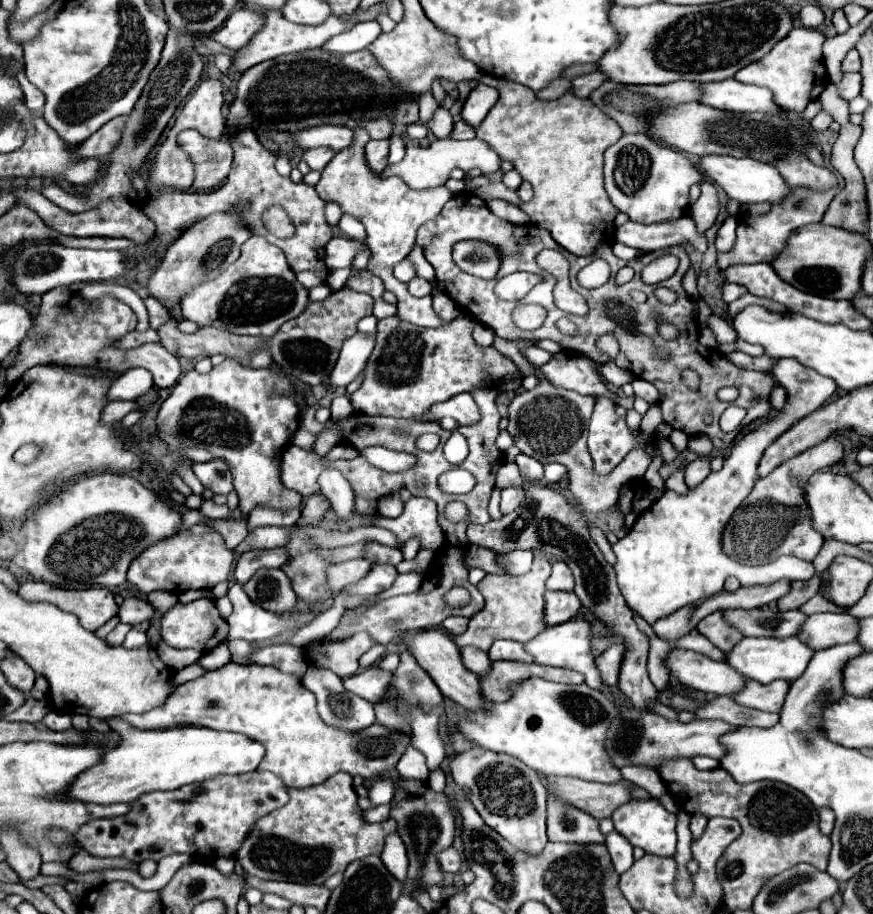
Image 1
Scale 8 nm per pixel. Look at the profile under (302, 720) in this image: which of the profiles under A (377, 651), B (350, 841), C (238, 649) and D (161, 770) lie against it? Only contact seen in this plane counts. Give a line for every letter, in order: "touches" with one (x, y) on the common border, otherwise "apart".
A: apart
B: touches (322, 782)
C: touches (240, 663)
D: touches (204, 727)

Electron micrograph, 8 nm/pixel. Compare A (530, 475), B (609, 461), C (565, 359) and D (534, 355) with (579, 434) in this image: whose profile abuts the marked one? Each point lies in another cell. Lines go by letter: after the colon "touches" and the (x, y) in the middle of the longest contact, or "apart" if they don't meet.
A: touches (533, 458)
B: touches (592, 458)
C: touches (556, 384)
D: touches (528, 358)

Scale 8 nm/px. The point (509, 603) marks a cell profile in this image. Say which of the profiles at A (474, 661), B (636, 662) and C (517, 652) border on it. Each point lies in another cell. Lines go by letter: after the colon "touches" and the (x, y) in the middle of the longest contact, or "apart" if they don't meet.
A: touches (474, 647)
B: touches (544, 554)
C: touches (506, 639)

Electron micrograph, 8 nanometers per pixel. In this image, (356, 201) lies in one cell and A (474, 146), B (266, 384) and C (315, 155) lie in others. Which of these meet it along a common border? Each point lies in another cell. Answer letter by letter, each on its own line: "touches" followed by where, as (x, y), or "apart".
A: touches (408, 184)
B: apart
C: touches (329, 161)

